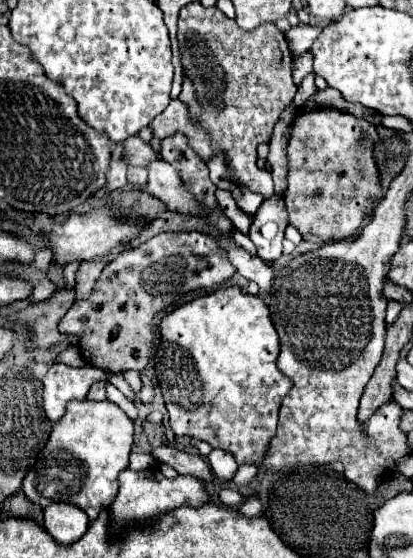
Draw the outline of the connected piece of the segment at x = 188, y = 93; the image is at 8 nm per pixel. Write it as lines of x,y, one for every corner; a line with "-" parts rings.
184,79
184,83
182,83
180,99
190,107
190,113
192,115
198,115
198,101
194,99
194,87
192,87
192,83
188,79

